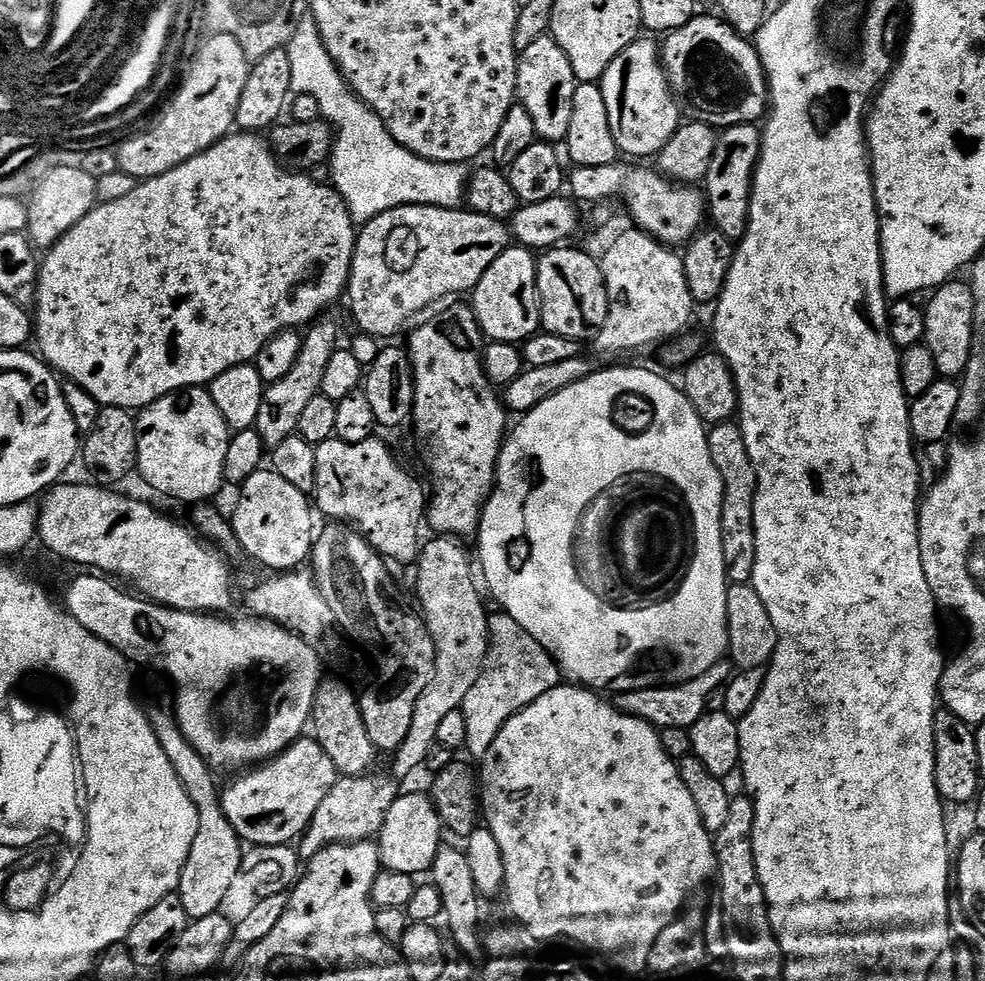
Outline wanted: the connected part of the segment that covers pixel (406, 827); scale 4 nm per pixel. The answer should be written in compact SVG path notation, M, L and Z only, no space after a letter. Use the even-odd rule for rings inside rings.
M407 792L397 796L394 806L390 806L386 822L378 833L378 847L380 863L387 871L416 878L419 877L419 872L427 873L432 867L434 858L442 846L442 825L438 810L432 804L431 795Z

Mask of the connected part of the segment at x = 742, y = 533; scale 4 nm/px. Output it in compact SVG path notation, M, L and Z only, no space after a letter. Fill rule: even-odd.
M725 422L708 428L710 458L722 474L724 497L722 498L722 558L726 558L728 579L733 584L747 584L752 579L756 535L754 534L754 502L756 501L756 471L750 462L750 450L746 450L746 438L742 438L739 423Z

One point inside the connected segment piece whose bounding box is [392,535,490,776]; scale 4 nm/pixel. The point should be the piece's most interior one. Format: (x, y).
(457, 622)

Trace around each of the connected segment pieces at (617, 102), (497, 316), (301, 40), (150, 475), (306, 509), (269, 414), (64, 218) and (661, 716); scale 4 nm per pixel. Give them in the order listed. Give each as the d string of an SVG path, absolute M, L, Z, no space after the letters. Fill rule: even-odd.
M637 38L630 46L626 46L626 50L622 50L622 54L610 62L604 79L599 81L606 98L606 114L610 114L610 130L614 134L614 142L617 149L623 155L625 152L628 158L659 157L666 142L674 138L682 123L681 105L664 73L661 49L657 41L655 44L652 40L644 39Z
M510 246L502 254L498 254L494 262L490 262L490 270L482 274L482 278L472 289L470 307L480 324L481 332L489 341L519 345L541 331L536 261L533 249Z
M301 19L286 47L290 54L293 93L315 98L321 117L335 131L330 184L346 202L353 224L366 225L378 218L378 214L407 204L458 208L465 203L469 169L463 164L427 160L399 144L386 130L382 118L378 118L378 114L348 87L346 77L340 73L322 42L315 20Z
M207 387L184 388L181 392L171 392L169 396L158 398L136 416L136 429L138 430L138 458L136 459L138 476L141 476L154 491L161 492L162 495L169 496L172 500L181 500L182 503L188 504L187 506L196 506L201 502L211 501L208 499L210 499L220 487L225 487L224 466L226 464L226 450L228 449L228 441L230 439L230 429L226 418L222 418L222 414L218 414L218 406L214 406L214 398Z
M271 470L250 474L239 492L240 501L236 504L236 513L231 513L230 523L243 555L253 556L258 563L276 568L272 570L280 574L299 569L299 564L311 557L314 543L314 508L309 493L298 490L298 486L290 486L282 474Z
M320 318L303 333L304 345L298 354L298 362L294 362L294 370L286 374L286 378L278 378L278 382L267 385L262 398L262 406L258 409L258 418L254 429L264 443L265 449L271 450L278 442L286 442L286 438L296 435L298 417L302 410L315 396L321 395L320 386L325 377L327 363L338 348L336 343L336 324L329 318Z
M59 168L36 185L27 201L28 227L26 235L37 249L47 250L57 244L86 214L96 207L96 177L77 168Z
M721 662L710 666L710 670L702 670L702 674L691 676L688 680L668 682L663 686L622 692L615 697L614 703L627 716L645 720L646 723L657 730L669 728L670 726L678 726L679 728L690 730L698 722L698 718L702 718L704 713L708 711L710 694L714 694L714 690L723 688L728 683L730 671L728 672L727 667L729 668L727 663Z

